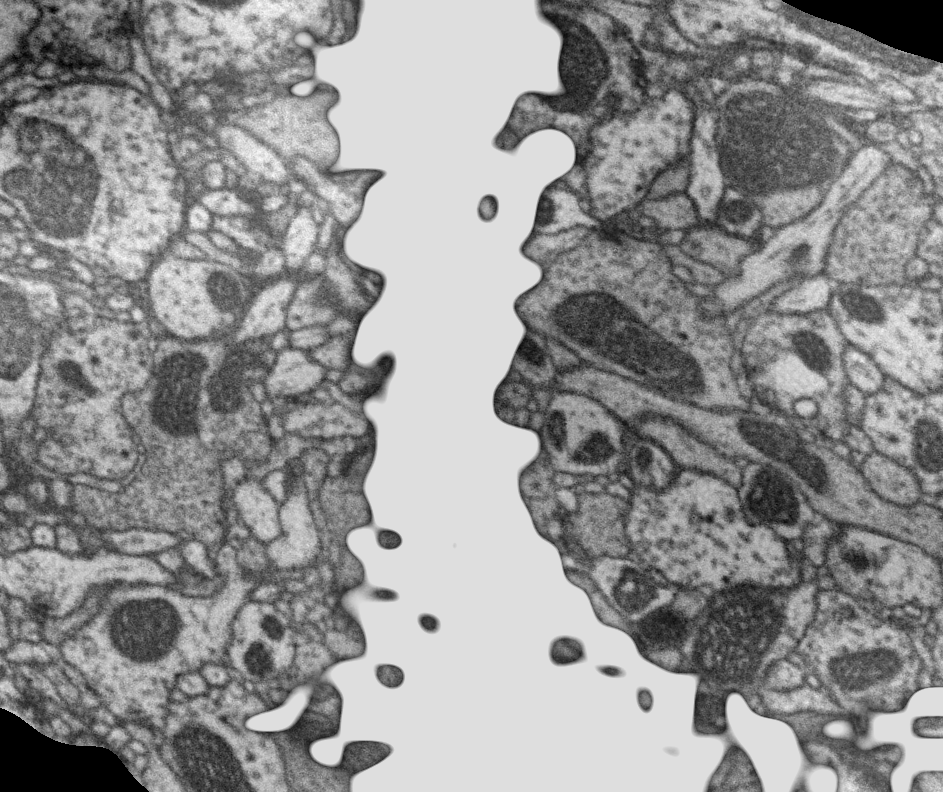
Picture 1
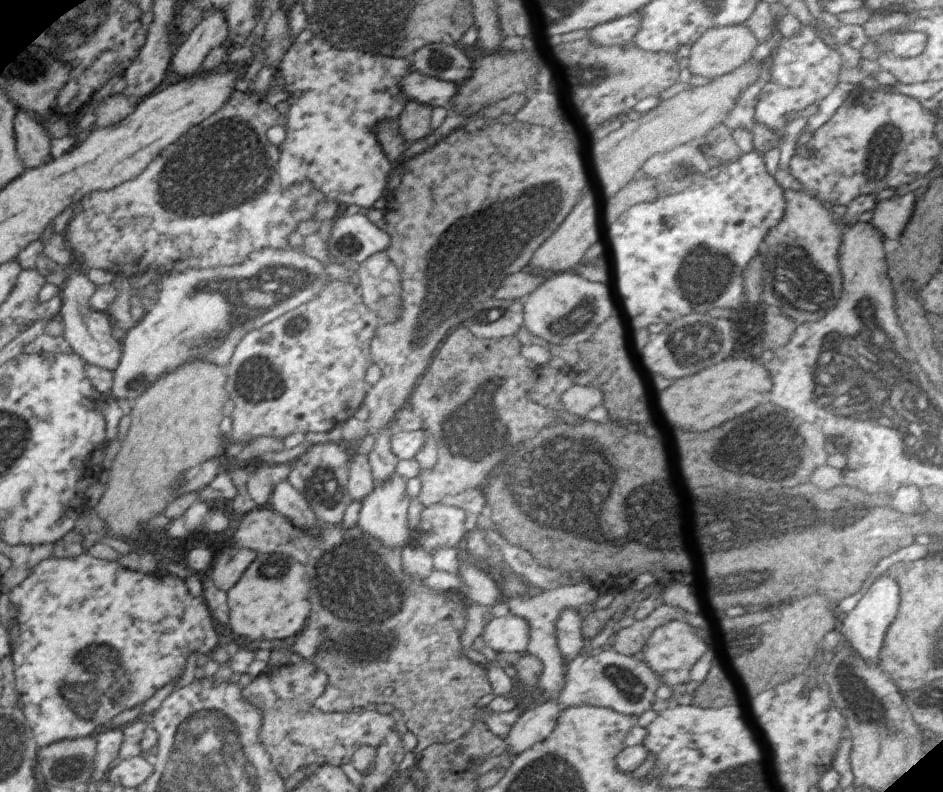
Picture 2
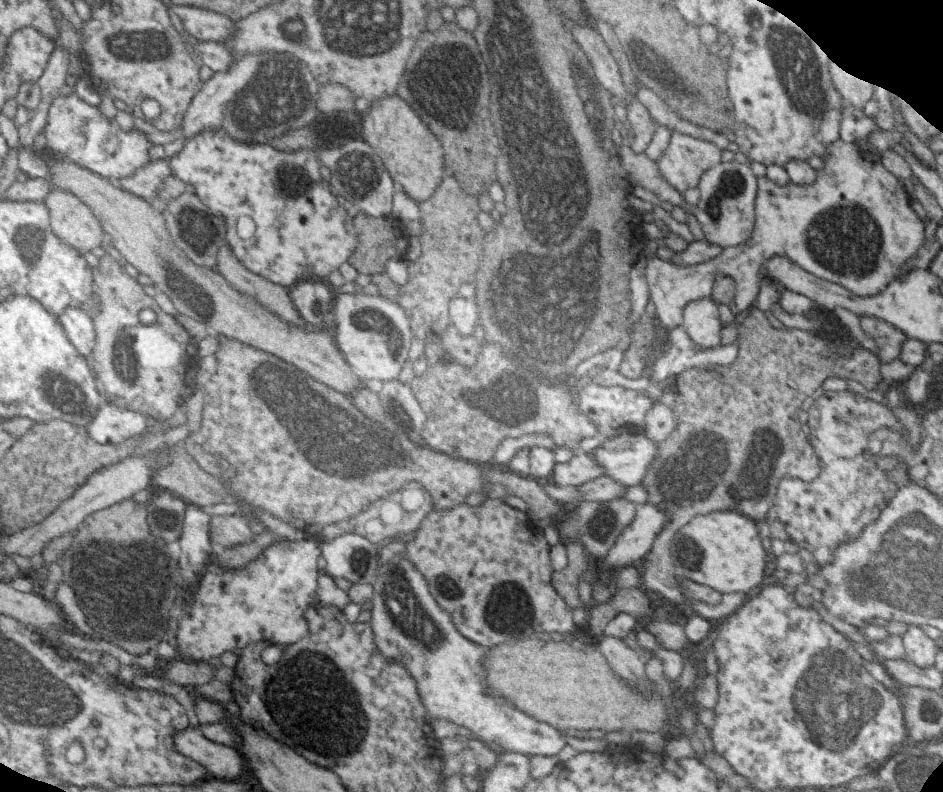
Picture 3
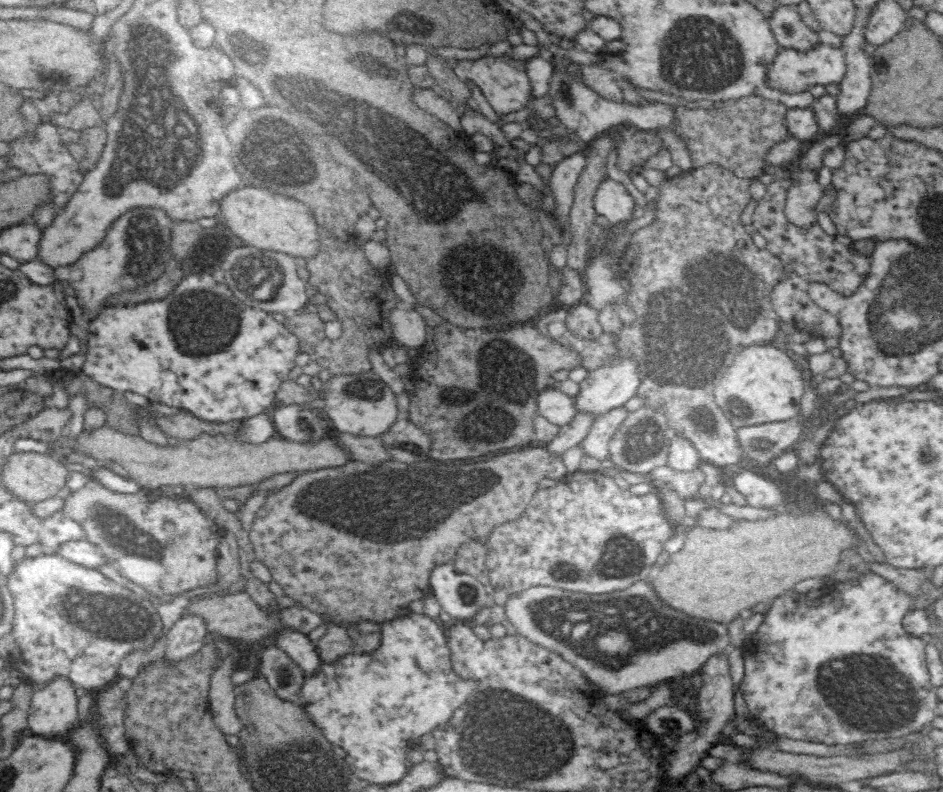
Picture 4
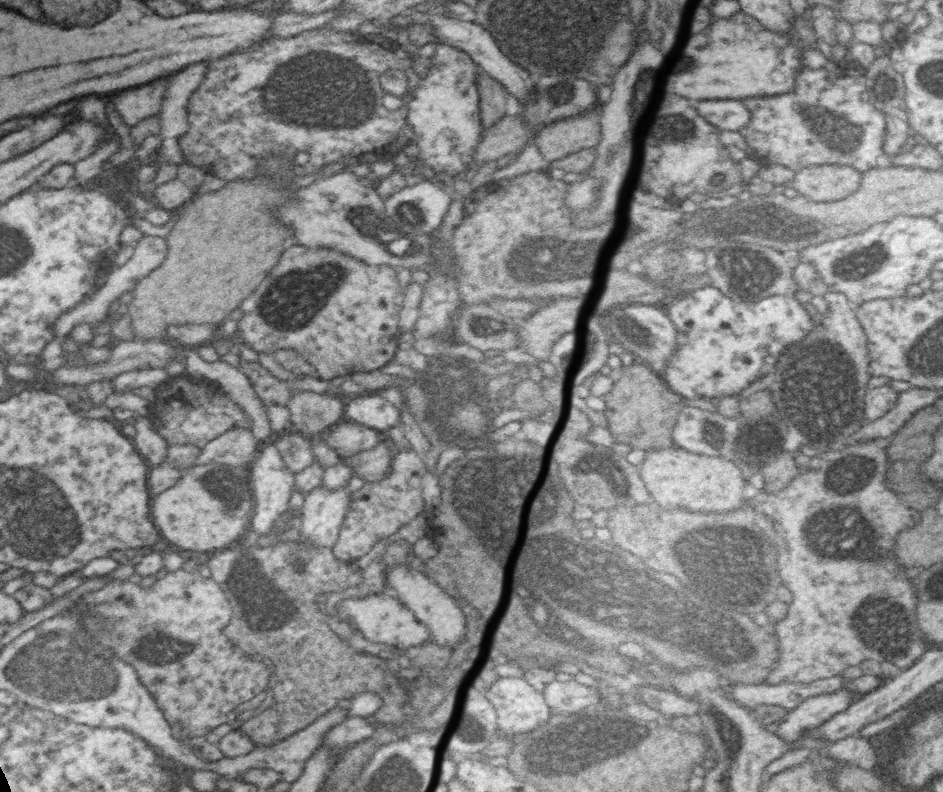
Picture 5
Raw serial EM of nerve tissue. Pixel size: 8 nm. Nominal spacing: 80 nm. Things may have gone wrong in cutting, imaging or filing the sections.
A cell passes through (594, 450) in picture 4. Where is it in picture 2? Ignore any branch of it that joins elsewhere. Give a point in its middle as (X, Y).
(361, 483)

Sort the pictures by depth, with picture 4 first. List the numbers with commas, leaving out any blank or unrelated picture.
4, 2, 3, 1, 5

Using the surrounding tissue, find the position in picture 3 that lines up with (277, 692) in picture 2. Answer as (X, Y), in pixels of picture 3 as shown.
(807, 523)

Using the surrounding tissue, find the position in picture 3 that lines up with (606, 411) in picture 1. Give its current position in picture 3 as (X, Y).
(343, 352)

